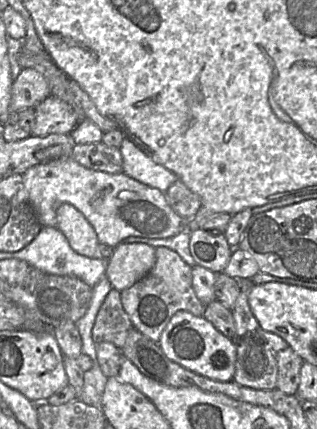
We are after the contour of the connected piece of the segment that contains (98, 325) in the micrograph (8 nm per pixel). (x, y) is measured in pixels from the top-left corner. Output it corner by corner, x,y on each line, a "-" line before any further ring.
112,288
95,319
93,327
95,343
109,342
121,349
133,327
128,314
123,308
121,292

